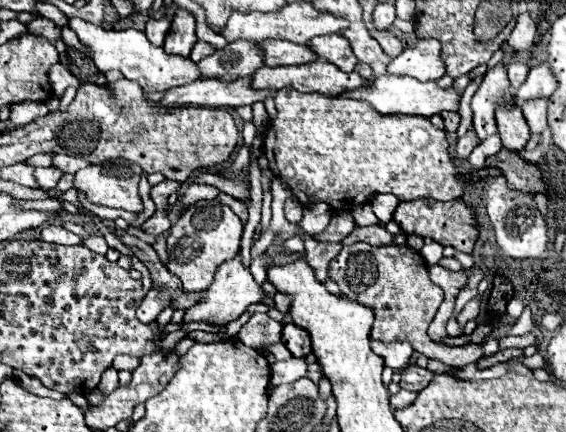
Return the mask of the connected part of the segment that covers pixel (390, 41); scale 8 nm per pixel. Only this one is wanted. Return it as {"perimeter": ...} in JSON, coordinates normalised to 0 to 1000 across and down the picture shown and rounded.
{"perimeter":[[[654,69],[654,79],[657,79],[657,88],[668,93],[668,102],[675,106],[675,116],[678,116],[689,134],[696,134],[696,130],[703,130],[703,125],[710,120],[710,97],[707,97],[693,74]]]}

